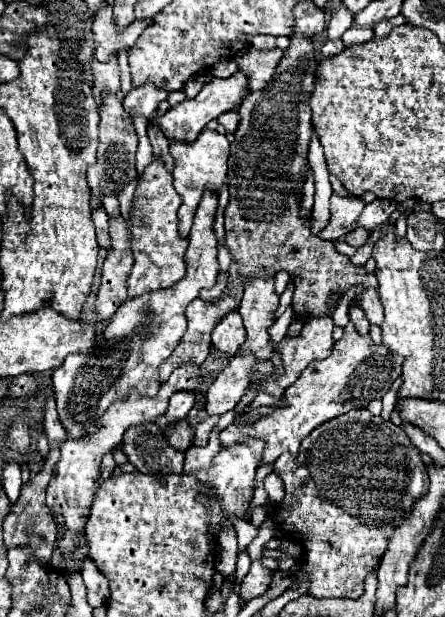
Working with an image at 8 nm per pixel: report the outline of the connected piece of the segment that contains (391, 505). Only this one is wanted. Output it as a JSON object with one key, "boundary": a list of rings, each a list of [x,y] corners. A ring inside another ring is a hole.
{"boundary":[[[352,409],[352,413],[346,413],[344,417],[336,417],[336,421],[326,421],[324,425],[320,425],[320,429],[314,429],[300,445],[300,453],[296,457],[296,463],[294,465],[286,465],[286,453],[280,455],[274,463],[274,473],[284,481],[284,487],[286,487],[286,495],[284,495],[284,501],[280,505],[276,505],[274,509],[276,511],[270,511],[274,521],[276,521],[276,527],[278,531],[282,531],[284,539],[290,539],[298,545],[302,545],[304,549],[304,557],[302,557],[302,569],[306,571],[304,575],[300,575],[298,583],[310,583],[310,595],[312,597],[348,597],[348,599],[358,599],[362,593],[364,593],[364,577],[374,571],[380,563],[380,557],[382,553],[386,551],[388,547],[388,539],[392,537],[394,529],[398,527],[398,523],[408,515],[412,503],[416,499],[422,497],[422,479],[424,479],[424,493],[428,493],[428,473],[426,473],[426,467],[420,459],[420,451],[412,445],[412,441],[408,439],[408,435],[396,427],[394,423],[390,421],[384,421],[382,417],[374,417],[368,409]]]}

